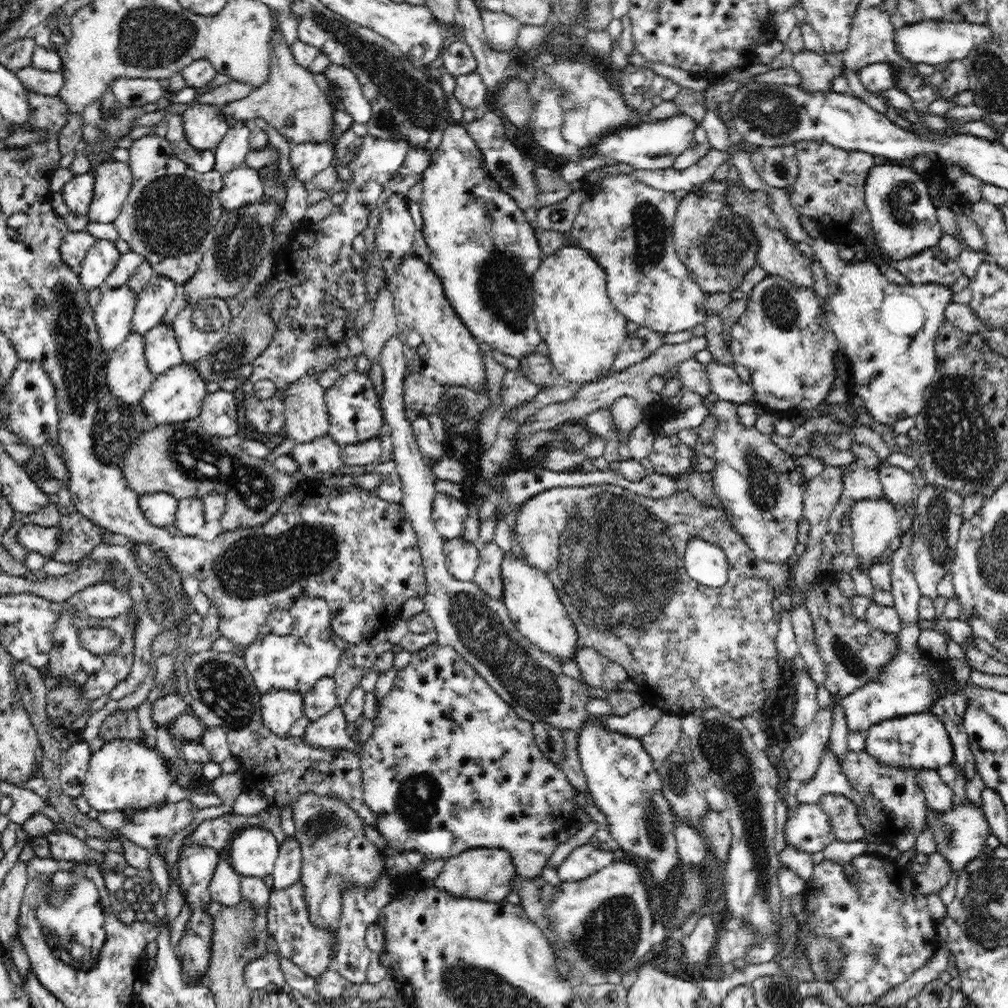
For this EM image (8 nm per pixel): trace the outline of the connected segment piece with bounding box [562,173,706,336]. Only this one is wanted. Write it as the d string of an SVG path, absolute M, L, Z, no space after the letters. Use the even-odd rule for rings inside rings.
M624 173L604 179L601 185L592 185L584 180L573 182L571 184L571 192L578 191L582 191L582 193L586 195L586 198L584 198L584 204L582 204L580 208L580 214L576 216L576 220L573 222L570 234L562 234L562 242L564 242L562 246L572 246L579 248L580 250L585 250L591 258L593 258L593 261L597 262L598 265L602 267L604 272L606 272L606 290L608 297L611 299L614 307L618 310L618 313L622 314L622 317L625 317L630 322L639 324L642 327L650 328L655 332L666 334L667 336L678 332L684 332L684 330L692 330L700 323L704 324L706 320L706 312L704 311L704 298L706 298L706 294L703 290L700 290L698 285L696 285L696 282L694 282L691 277L691 272L687 270L687 267L682 260L680 260L679 255L675 251L673 224L676 218L679 201L674 197L674 194L646 186L637 180L633 180L628 174Z

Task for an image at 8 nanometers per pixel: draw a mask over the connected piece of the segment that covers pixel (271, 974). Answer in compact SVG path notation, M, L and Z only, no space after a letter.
M267 951L263 956L247 962L243 975L253 993L263 991L269 982L274 982L279 988L285 983L277 956Z

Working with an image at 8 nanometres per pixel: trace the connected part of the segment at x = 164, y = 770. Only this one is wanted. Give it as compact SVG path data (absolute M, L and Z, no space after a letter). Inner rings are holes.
M116 739L105 742L90 758L83 796L98 813L122 811L130 813L156 806L165 798L168 787L175 781L170 765L144 742Z

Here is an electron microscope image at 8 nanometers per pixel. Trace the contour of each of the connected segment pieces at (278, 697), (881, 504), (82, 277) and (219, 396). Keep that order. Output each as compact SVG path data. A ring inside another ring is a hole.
M274 690L261 696L262 724L276 736L284 736L298 718L303 716L303 700L300 694L289 690Z
M886 497L855 500L849 510L849 520L852 529L850 542L865 564L874 562L874 558L888 548L890 540L897 538L901 532L896 506Z
M97 240L86 253L77 272L78 281L86 293L96 289L104 289L107 277L117 266L119 256L113 242Z
M222 389L208 393L202 404L198 420L210 436L236 439L238 406L236 406L234 393Z

